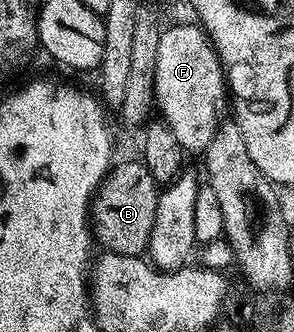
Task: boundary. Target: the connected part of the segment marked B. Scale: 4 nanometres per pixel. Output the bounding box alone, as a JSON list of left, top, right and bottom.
[91,158,161,256]

